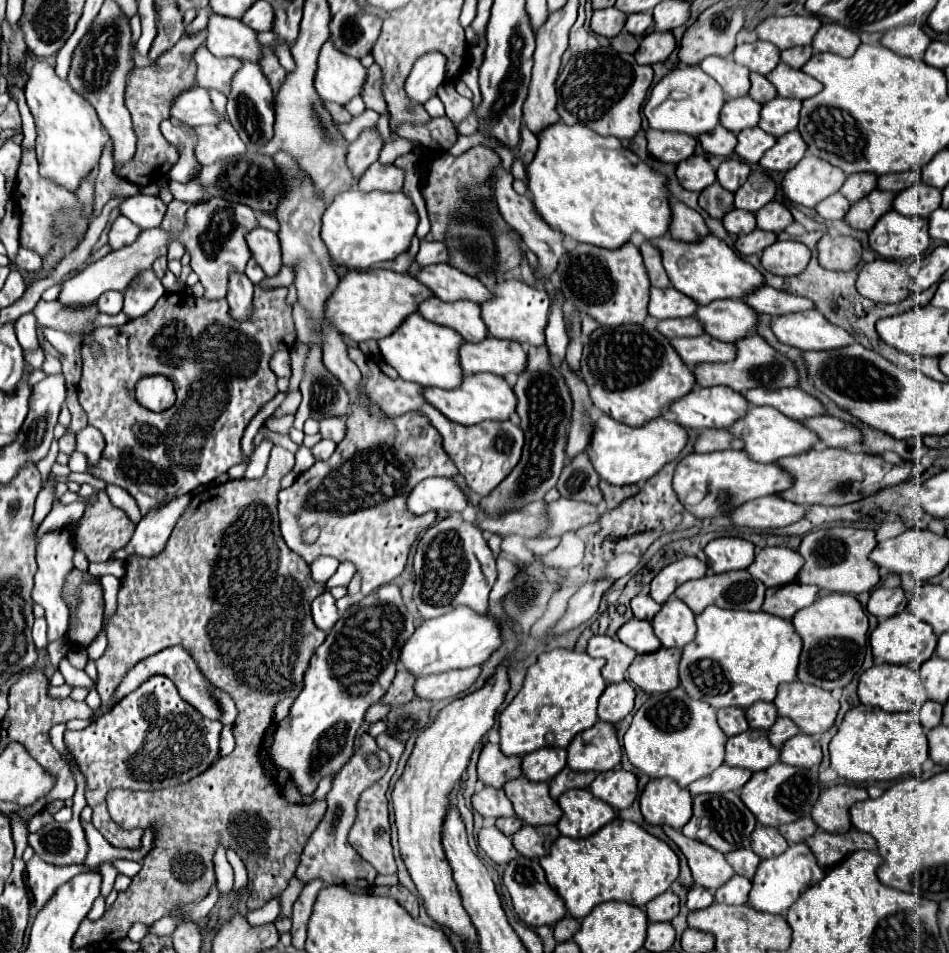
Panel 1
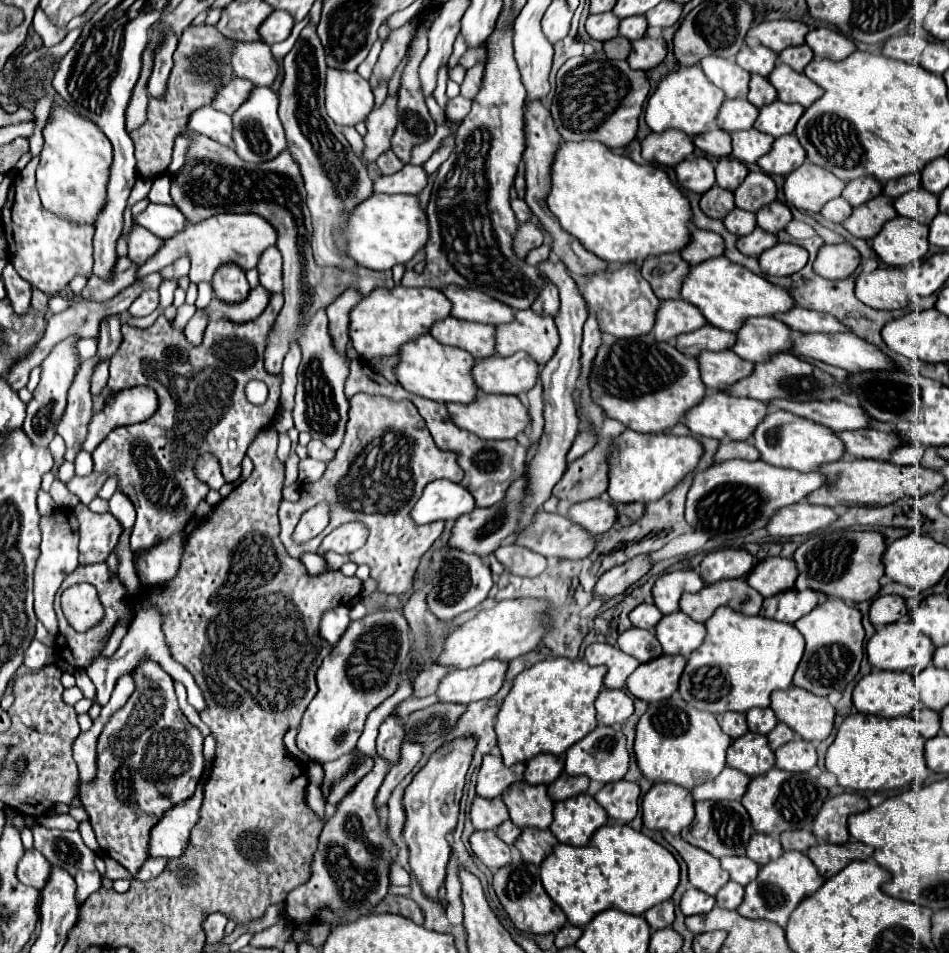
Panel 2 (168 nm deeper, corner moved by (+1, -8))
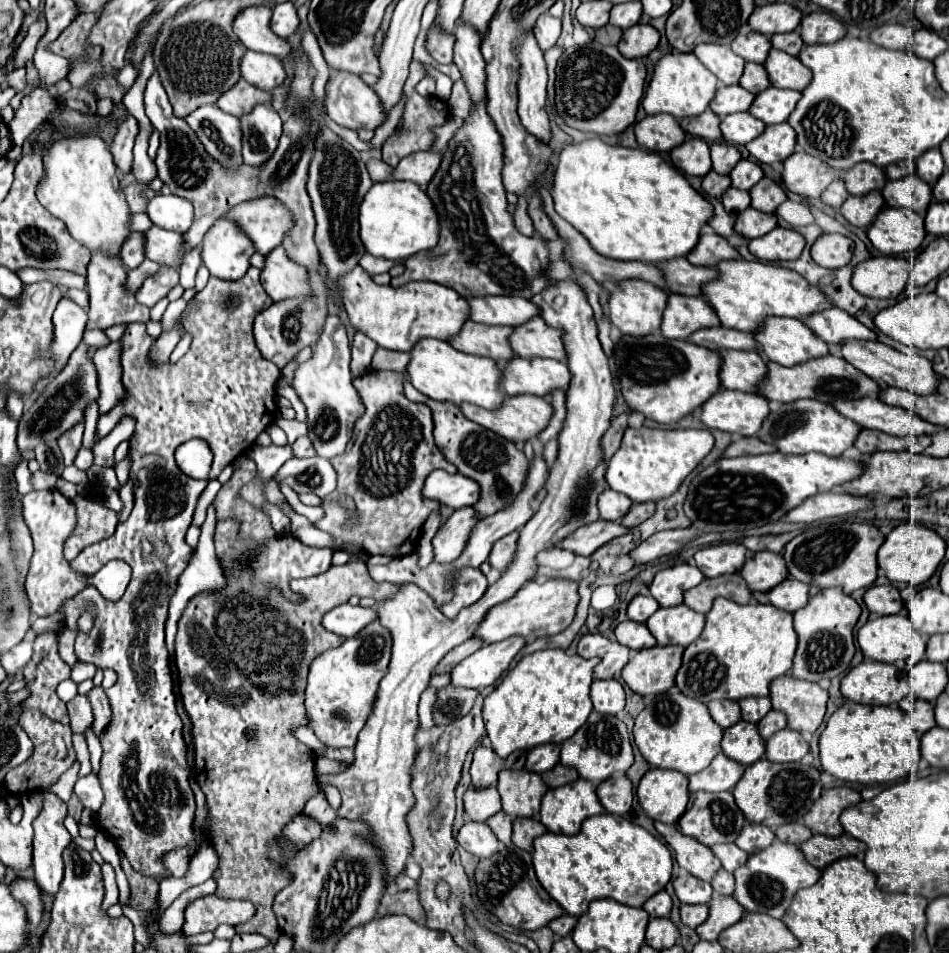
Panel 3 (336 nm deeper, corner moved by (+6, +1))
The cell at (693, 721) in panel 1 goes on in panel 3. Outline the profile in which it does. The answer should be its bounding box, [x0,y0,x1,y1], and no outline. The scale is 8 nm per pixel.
[634,687,722,775]

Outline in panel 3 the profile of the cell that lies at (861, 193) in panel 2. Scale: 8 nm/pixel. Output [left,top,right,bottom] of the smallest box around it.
[844,163,888,195]

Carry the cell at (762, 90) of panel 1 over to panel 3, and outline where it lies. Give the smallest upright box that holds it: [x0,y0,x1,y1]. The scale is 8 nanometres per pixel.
[740,63,770,93]

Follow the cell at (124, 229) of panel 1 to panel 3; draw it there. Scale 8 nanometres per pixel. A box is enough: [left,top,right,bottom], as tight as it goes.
[146,225,186,267]

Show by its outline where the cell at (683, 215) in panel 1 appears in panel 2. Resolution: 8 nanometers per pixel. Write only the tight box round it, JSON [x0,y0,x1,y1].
[679,228,723,266]

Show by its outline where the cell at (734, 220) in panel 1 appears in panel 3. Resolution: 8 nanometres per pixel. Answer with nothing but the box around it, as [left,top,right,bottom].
[722,189,750,215]

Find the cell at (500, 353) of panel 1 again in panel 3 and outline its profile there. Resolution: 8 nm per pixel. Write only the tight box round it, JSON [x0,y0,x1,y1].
[502,357,572,397]

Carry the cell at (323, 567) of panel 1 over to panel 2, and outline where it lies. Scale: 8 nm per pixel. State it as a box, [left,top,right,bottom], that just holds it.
[301,554,325,576]

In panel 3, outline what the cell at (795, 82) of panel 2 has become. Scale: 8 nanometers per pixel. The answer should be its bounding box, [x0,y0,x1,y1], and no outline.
[764,49,812,91]

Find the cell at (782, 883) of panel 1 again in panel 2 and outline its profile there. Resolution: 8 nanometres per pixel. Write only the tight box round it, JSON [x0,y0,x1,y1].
[737,850,825,928]

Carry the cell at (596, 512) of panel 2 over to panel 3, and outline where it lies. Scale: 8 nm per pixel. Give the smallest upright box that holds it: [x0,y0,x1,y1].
[598,489,632,521]

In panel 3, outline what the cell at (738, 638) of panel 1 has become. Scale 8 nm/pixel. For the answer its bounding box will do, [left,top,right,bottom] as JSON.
[676,597,796,703]

